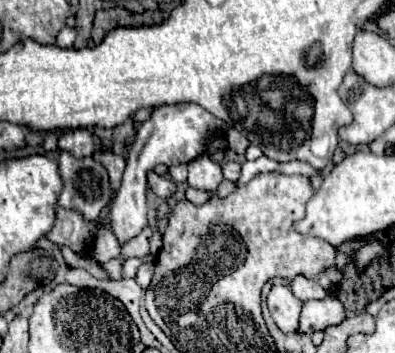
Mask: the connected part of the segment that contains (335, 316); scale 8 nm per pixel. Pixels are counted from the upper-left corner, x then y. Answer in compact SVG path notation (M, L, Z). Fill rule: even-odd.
M327 294L325 300L307 300L301 312L301 326L299 332L313 334L315 330L325 330L327 326L341 324L347 312L339 298Z

